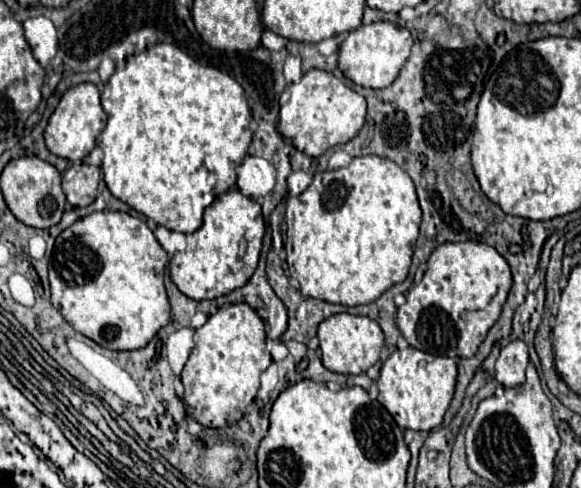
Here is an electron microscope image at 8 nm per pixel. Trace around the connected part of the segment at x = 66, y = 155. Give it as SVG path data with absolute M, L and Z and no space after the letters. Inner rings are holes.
M93 83L75 85L63 93L59 105L55 107L47 123L47 129L45 129L47 149L57 157L67 159L69 163L79 163L95 149L97 137L103 131L105 123L107 123L107 115L99 101L99 89Z

